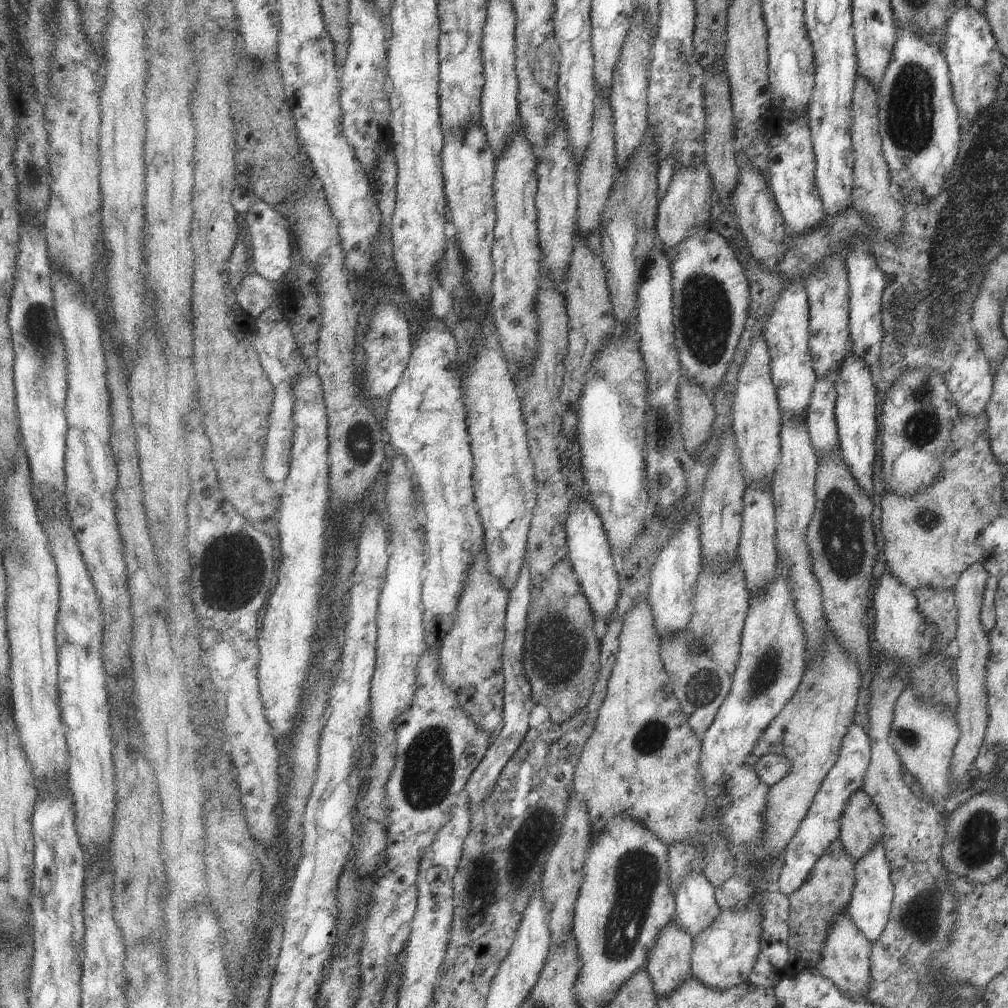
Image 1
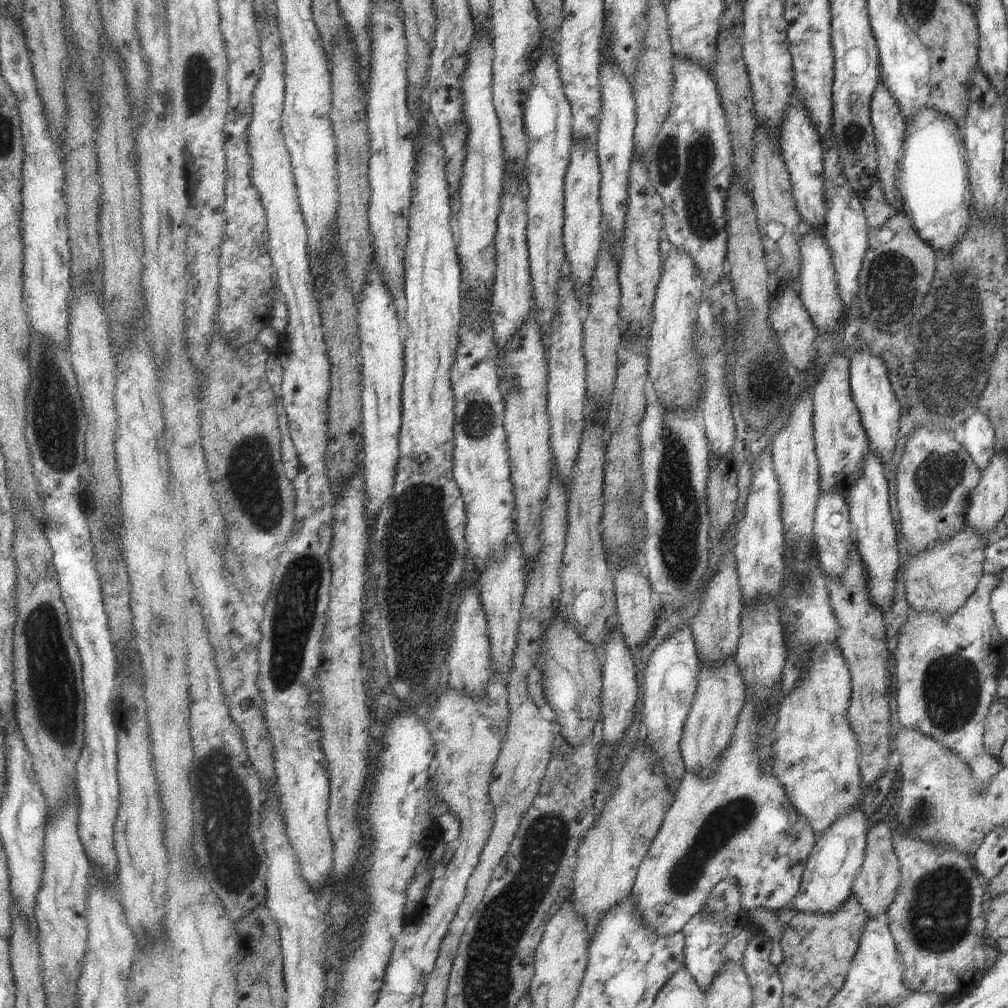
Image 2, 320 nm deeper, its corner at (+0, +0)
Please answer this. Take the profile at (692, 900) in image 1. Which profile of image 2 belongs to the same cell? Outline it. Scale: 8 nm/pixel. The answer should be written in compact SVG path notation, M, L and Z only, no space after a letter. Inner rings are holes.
M743 909L730 917L707 915L701 912L695 915L682 930L686 936L686 967L705 992L714 986L716 977L730 963L741 965L744 968L746 950L754 938L750 928L751 919L747 910Z

